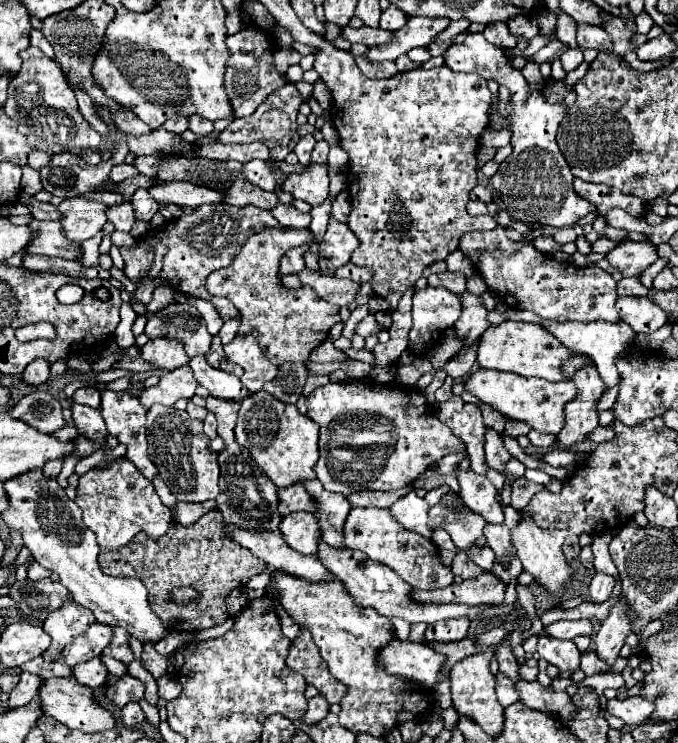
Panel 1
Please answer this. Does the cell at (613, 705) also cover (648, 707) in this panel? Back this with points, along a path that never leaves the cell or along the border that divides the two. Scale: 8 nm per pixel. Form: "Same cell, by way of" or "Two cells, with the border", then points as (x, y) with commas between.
Same cell, by way of (630, 705)

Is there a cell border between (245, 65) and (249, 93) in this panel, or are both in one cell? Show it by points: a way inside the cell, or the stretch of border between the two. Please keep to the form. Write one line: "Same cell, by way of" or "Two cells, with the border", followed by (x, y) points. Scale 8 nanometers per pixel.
Same cell, by way of (250, 79)

